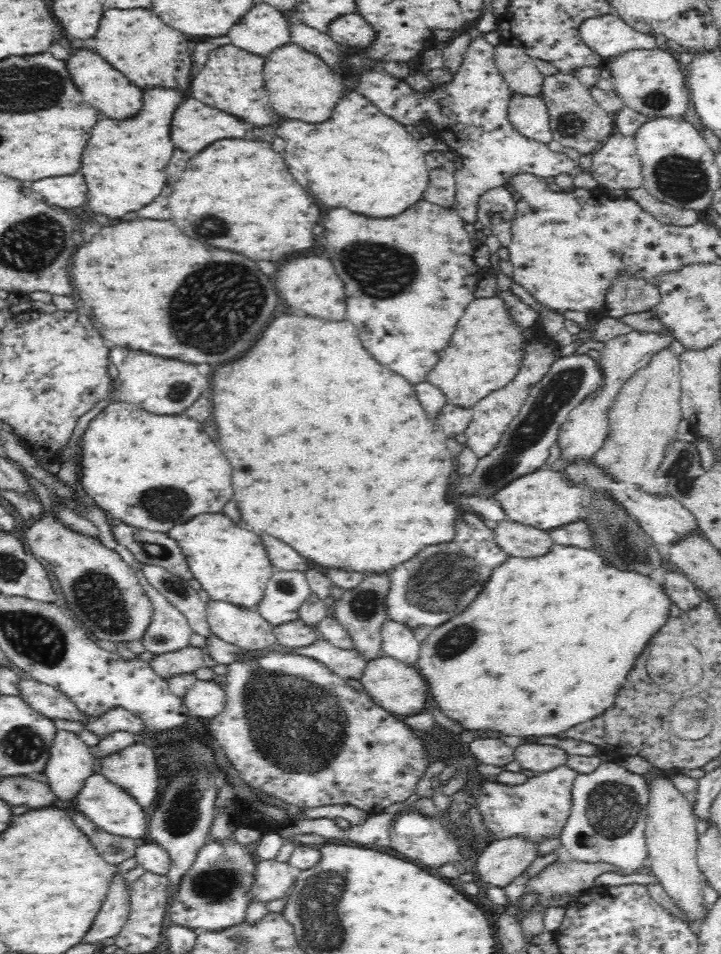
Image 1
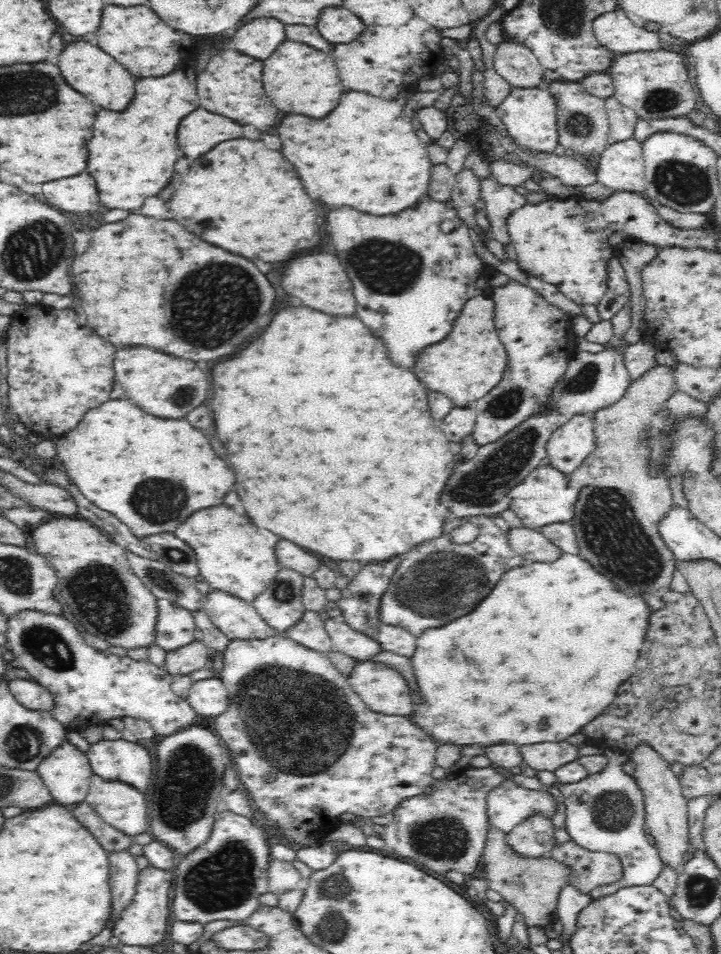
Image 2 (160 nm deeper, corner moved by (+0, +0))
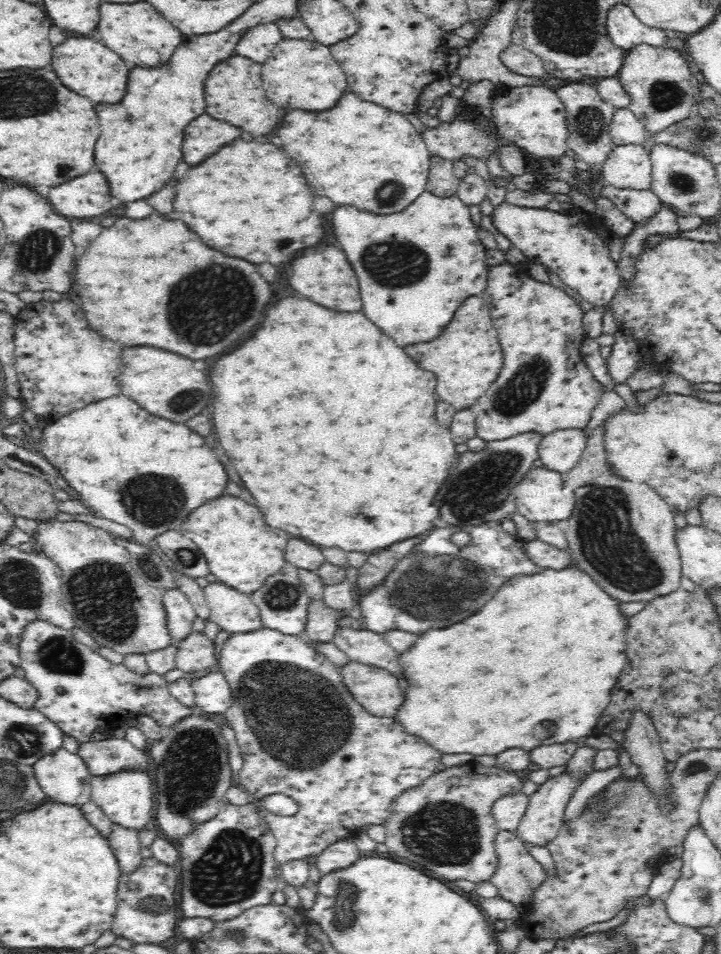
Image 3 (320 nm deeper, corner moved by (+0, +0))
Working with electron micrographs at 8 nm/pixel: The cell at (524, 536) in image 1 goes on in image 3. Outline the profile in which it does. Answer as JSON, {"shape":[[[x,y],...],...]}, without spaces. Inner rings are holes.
{"shape":[[[538,537],[523,541],[524,554],[538,567],[561,569],[568,563],[572,563],[572,557],[568,550],[560,550],[540,540]]]}

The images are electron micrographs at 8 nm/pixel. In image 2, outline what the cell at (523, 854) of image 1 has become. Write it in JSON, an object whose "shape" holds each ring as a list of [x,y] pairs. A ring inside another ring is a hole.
{"shape":[[[532,816],[505,833],[507,845],[522,858],[540,858],[550,854],[555,846],[555,830],[551,819]]]}

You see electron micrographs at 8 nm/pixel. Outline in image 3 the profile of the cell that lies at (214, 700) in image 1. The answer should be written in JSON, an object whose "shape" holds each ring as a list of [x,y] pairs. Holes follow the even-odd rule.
{"shape":[[[218,670],[192,681],[191,685],[199,713],[222,714],[232,704],[231,688],[226,677]]]}

